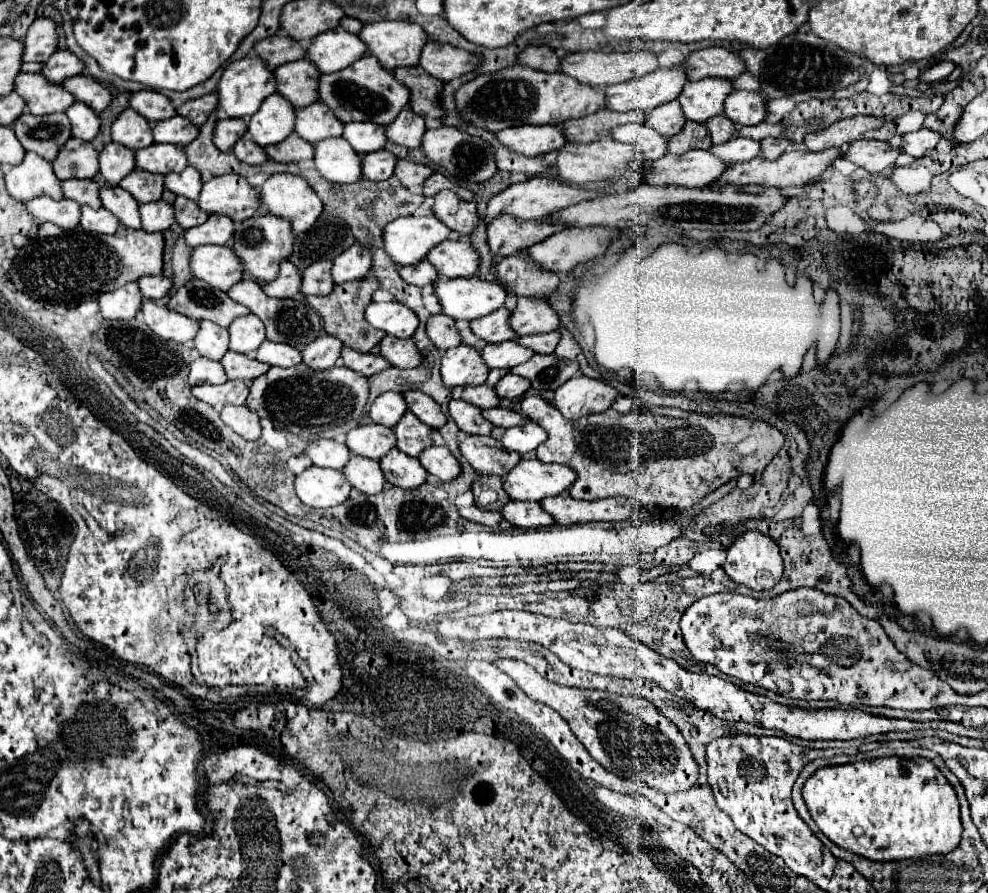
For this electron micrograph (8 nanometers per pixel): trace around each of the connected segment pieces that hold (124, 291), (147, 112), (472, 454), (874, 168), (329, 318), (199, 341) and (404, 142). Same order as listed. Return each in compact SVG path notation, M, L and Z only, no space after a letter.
M130 282L122 288L106 292L100 296L100 312L104 318L130 320L142 308L142 294L138 282Z
M142 90L142 92L136 92L132 98L130 98L130 108L134 110L140 110L140 114L144 118L148 118L150 122L160 122L160 120L166 120L166 118L172 118L176 116L176 108L172 106L172 102L160 94L160 92L154 92L154 90Z
M468 436L460 450L464 458L482 474L506 476L508 472L484 472L484 470L512 470L520 462L520 454L508 452L492 436Z
M858 140L850 144L844 152L844 158L862 166L870 174L888 172L894 168L896 158L902 154L900 148L892 148L888 142L880 140Z
M374 276L362 278L362 280L352 280L352 282L344 282L338 284L332 294L328 296L310 296L306 298L308 304L322 316L324 320L324 330L330 336L336 336L338 340L342 340L344 346L354 348L358 352L370 352L376 344L380 344L380 340L386 336L386 332L370 326L364 318L364 310L366 306L372 302L372 294L380 288L380 282Z
M202 322L196 340L196 350L210 358L210 360L222 360L222 354L228 352L228 330L222 326L216 326L214 322Z
M402 110L402 114L398 114L398 118L386 126L386 134L388 140L406 148L420 148L422 146L422 136L426 132L426 124L424 118L414 114L412 110Z

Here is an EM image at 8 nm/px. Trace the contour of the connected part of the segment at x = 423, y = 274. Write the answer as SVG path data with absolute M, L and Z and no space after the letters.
M422 260L418 264L412 264L412 266L402 266L400 268L400 276L408 282L408 284L414 284L414 286L426 286L426 284L434 284L436 276L438 276L438 270L428 262L428 260Z

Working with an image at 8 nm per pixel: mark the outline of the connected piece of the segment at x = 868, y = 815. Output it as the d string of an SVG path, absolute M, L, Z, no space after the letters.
M876 758L816 770L804 784L804 802L816 826L838 846L870 860L906 860L948 854L958 848L962 822L958 798L950 782L926 758Z

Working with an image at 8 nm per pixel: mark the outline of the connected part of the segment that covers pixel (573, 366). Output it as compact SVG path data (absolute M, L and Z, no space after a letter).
M534 354L528 362L514 366L510 372L530 380L536 390L556 390L578 372L578 364L560 360L554 354Z

